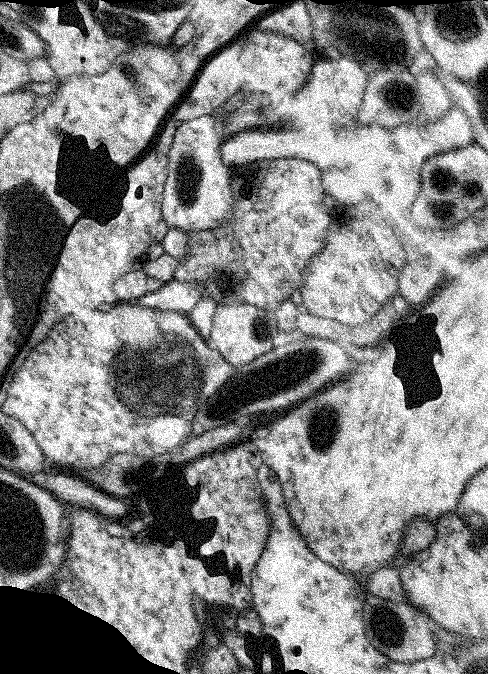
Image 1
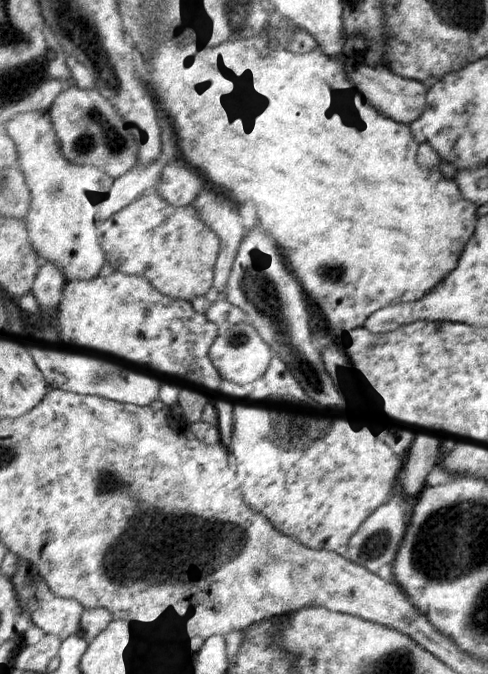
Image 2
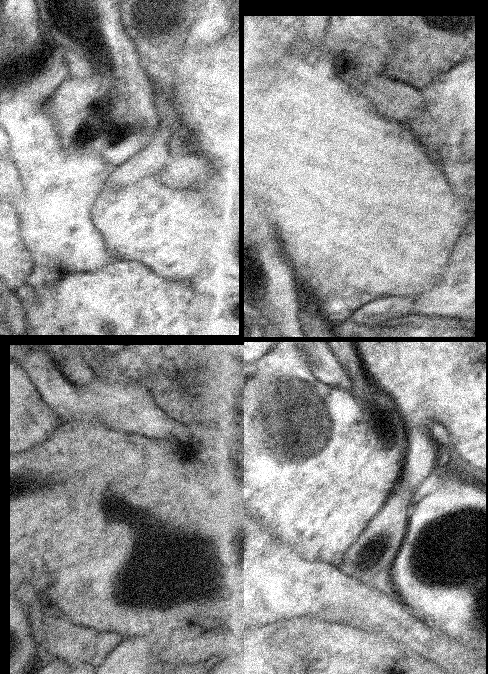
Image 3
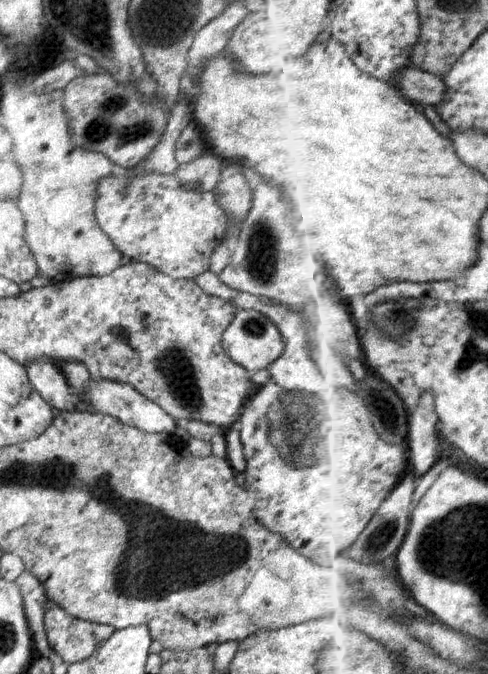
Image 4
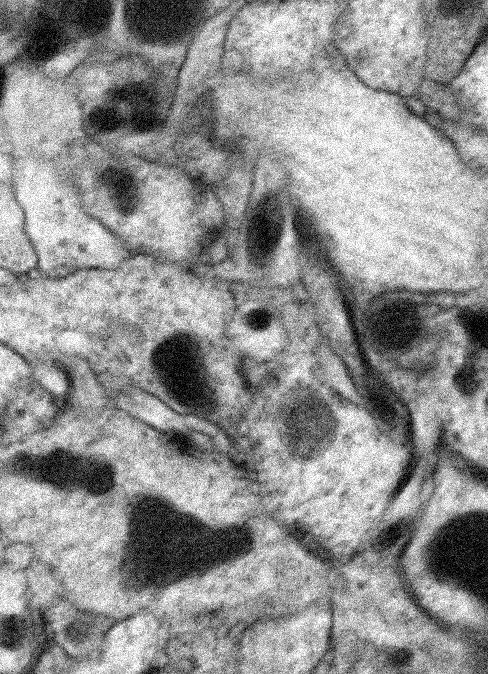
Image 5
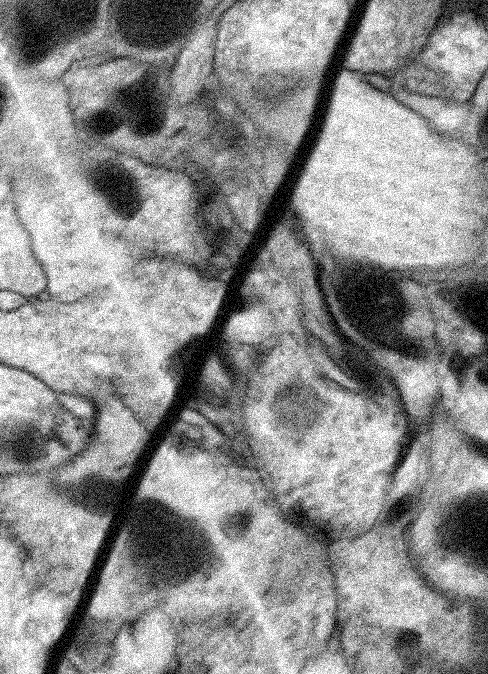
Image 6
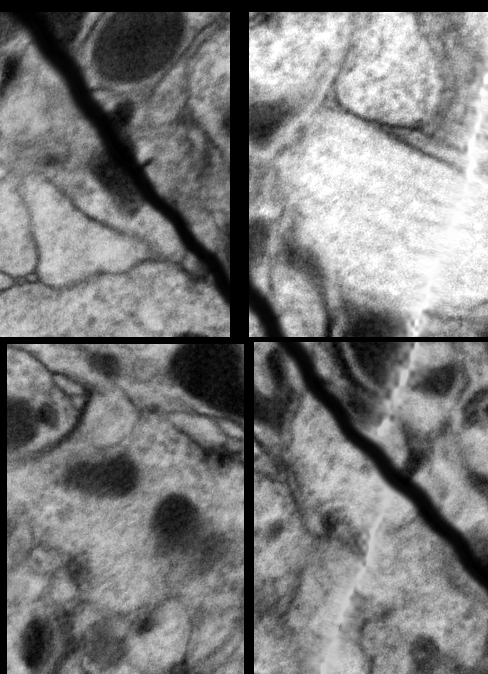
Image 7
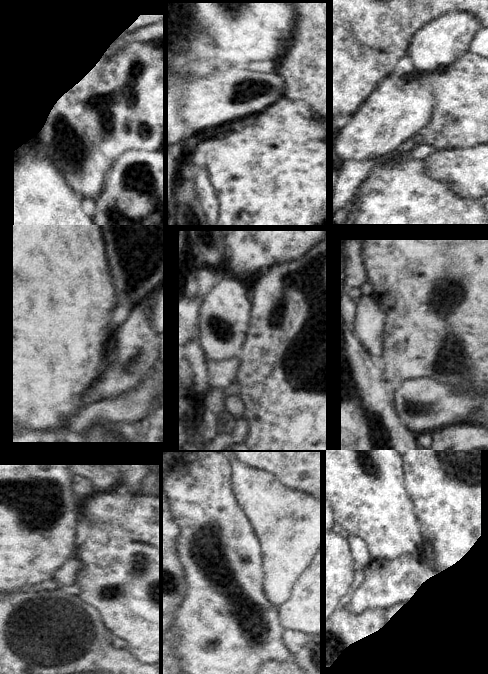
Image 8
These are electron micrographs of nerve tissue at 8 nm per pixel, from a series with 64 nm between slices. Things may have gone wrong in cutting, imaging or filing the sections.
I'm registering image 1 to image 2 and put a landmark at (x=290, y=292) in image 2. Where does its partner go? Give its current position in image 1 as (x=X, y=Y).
(x=303, y=393)

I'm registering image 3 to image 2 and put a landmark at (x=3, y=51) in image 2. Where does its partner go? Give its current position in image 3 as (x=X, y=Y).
(x=0, y=47)

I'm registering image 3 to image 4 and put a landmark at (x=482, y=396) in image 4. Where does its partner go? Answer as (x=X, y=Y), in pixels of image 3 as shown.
(x=481, y=400)

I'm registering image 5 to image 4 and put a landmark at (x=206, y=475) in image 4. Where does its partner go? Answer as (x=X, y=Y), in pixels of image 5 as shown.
(x=205, y=468)

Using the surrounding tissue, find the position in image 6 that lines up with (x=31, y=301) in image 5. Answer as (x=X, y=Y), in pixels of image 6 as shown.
(x=44, y=325)

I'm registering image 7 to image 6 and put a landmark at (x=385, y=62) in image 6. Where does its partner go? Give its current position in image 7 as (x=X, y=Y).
(x=413, y=114)

